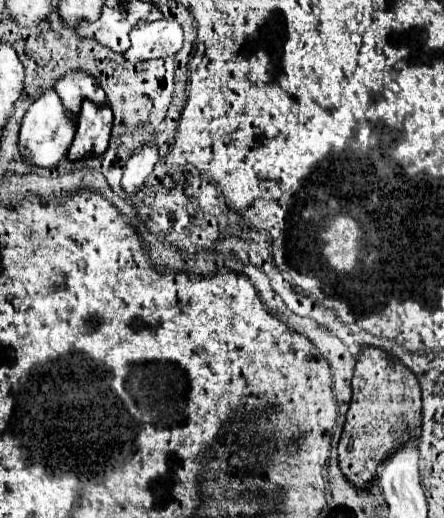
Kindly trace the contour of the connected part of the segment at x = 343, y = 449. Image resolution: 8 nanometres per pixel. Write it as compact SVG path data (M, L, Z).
M363 348L355 366L351 408L339 440L339 468L343 476L355 488L367 488L377 476L377 464L383 462L383 458L387 458L387 454L391 454L391 450L395 450L395 446L403 442L403 438L407 438L407 430L415 430L415 434L421 436L421 386L415 374L385 350Z

